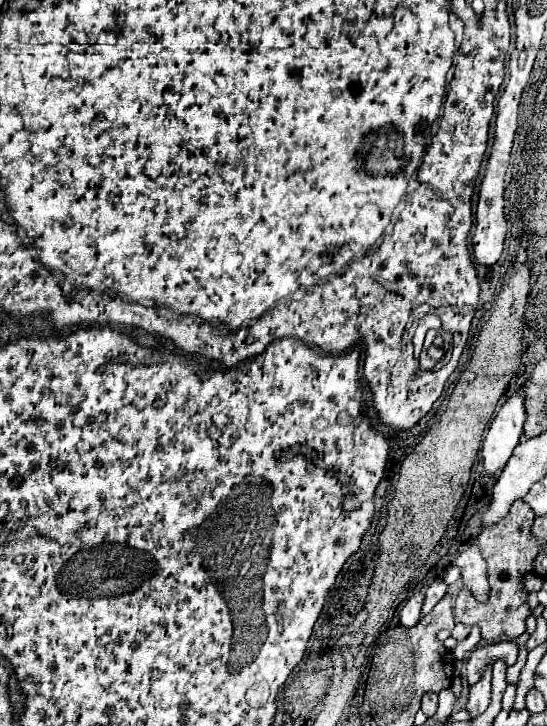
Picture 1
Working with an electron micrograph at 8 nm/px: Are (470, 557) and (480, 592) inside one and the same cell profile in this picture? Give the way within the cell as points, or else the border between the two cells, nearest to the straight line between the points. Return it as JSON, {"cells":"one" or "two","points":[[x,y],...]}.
{"cells":"one","points":[[475,574]]}

